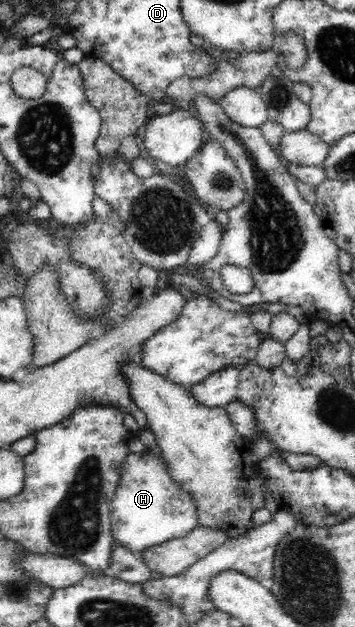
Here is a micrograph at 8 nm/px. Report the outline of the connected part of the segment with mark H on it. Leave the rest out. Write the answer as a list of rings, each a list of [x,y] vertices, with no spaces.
[[[143,451],[141,454],[129,452],[120,467],[120,476],[120,484],[117,485],[115,497],[109,505],[111,510],[111,532],[114,541],[120,544],[122,548],[129,550],[130,553],[141,555],[150,548],[165,544],[167,541],[185,537],[195,527],[198,527],[194,501],[170,479],[162,458],[159,458],[156,454],[147,451]]]

